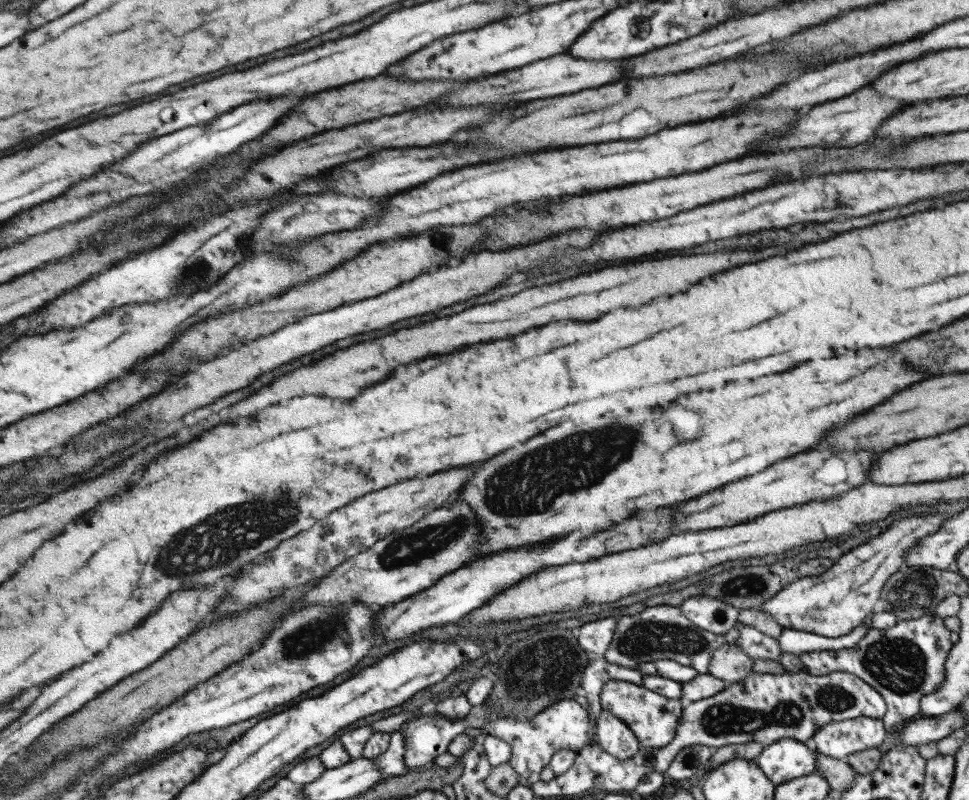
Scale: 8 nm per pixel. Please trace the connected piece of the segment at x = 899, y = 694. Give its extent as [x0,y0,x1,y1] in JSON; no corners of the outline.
[797,615,953,756]

